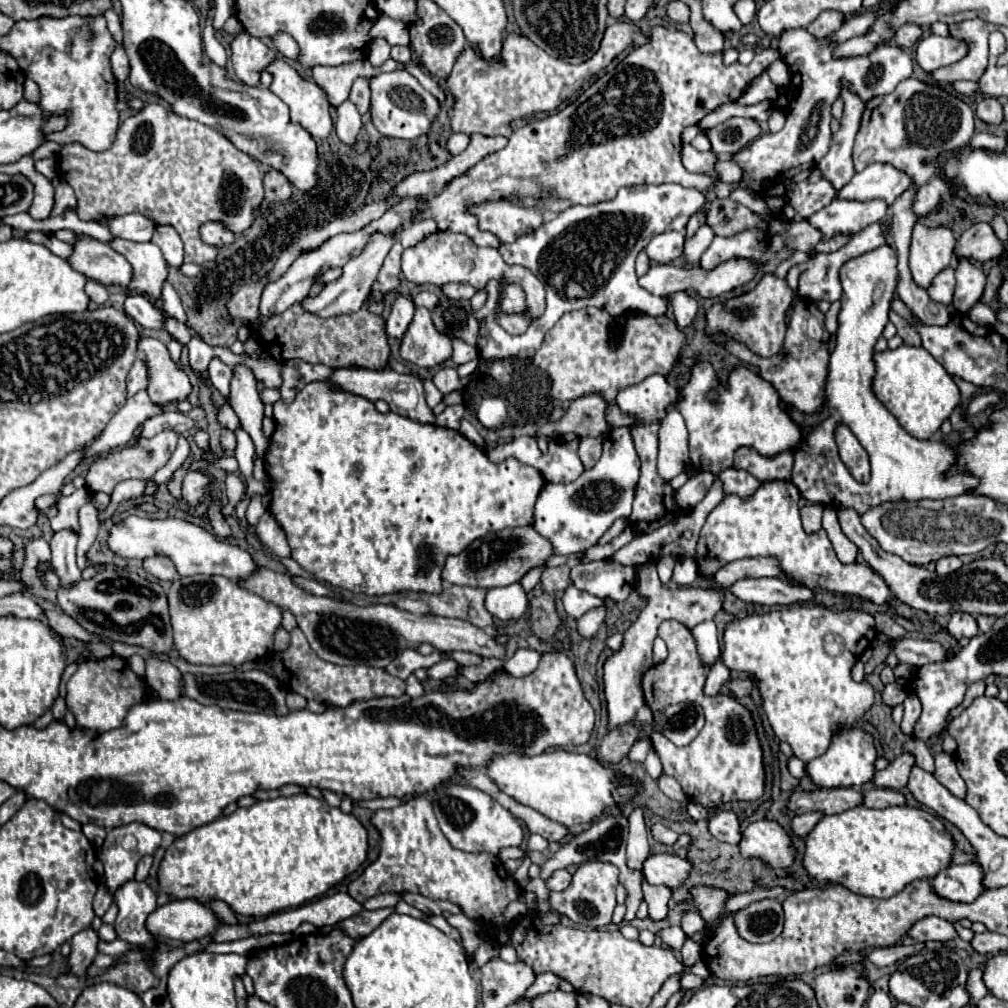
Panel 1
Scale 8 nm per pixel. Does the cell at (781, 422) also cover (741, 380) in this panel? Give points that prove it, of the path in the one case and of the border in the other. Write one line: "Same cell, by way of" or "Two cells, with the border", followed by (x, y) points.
Same cell, by way of (775, 424), (756, 393)

